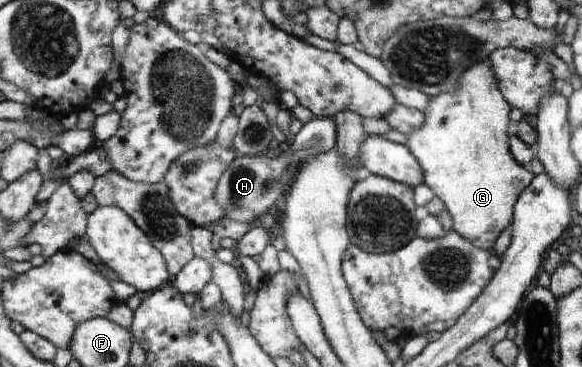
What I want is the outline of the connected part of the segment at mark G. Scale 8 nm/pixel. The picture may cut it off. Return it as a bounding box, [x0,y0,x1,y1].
[405,59,534,248]

